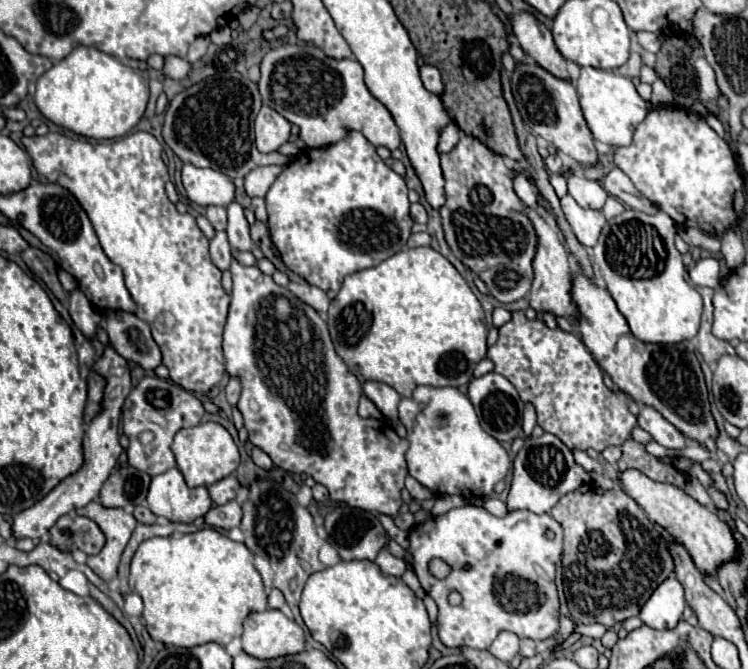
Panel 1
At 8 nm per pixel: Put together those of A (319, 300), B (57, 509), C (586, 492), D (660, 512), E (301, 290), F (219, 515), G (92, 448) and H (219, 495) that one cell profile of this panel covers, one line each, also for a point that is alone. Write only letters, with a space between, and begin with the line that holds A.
A E
B G
C
D
F
H

